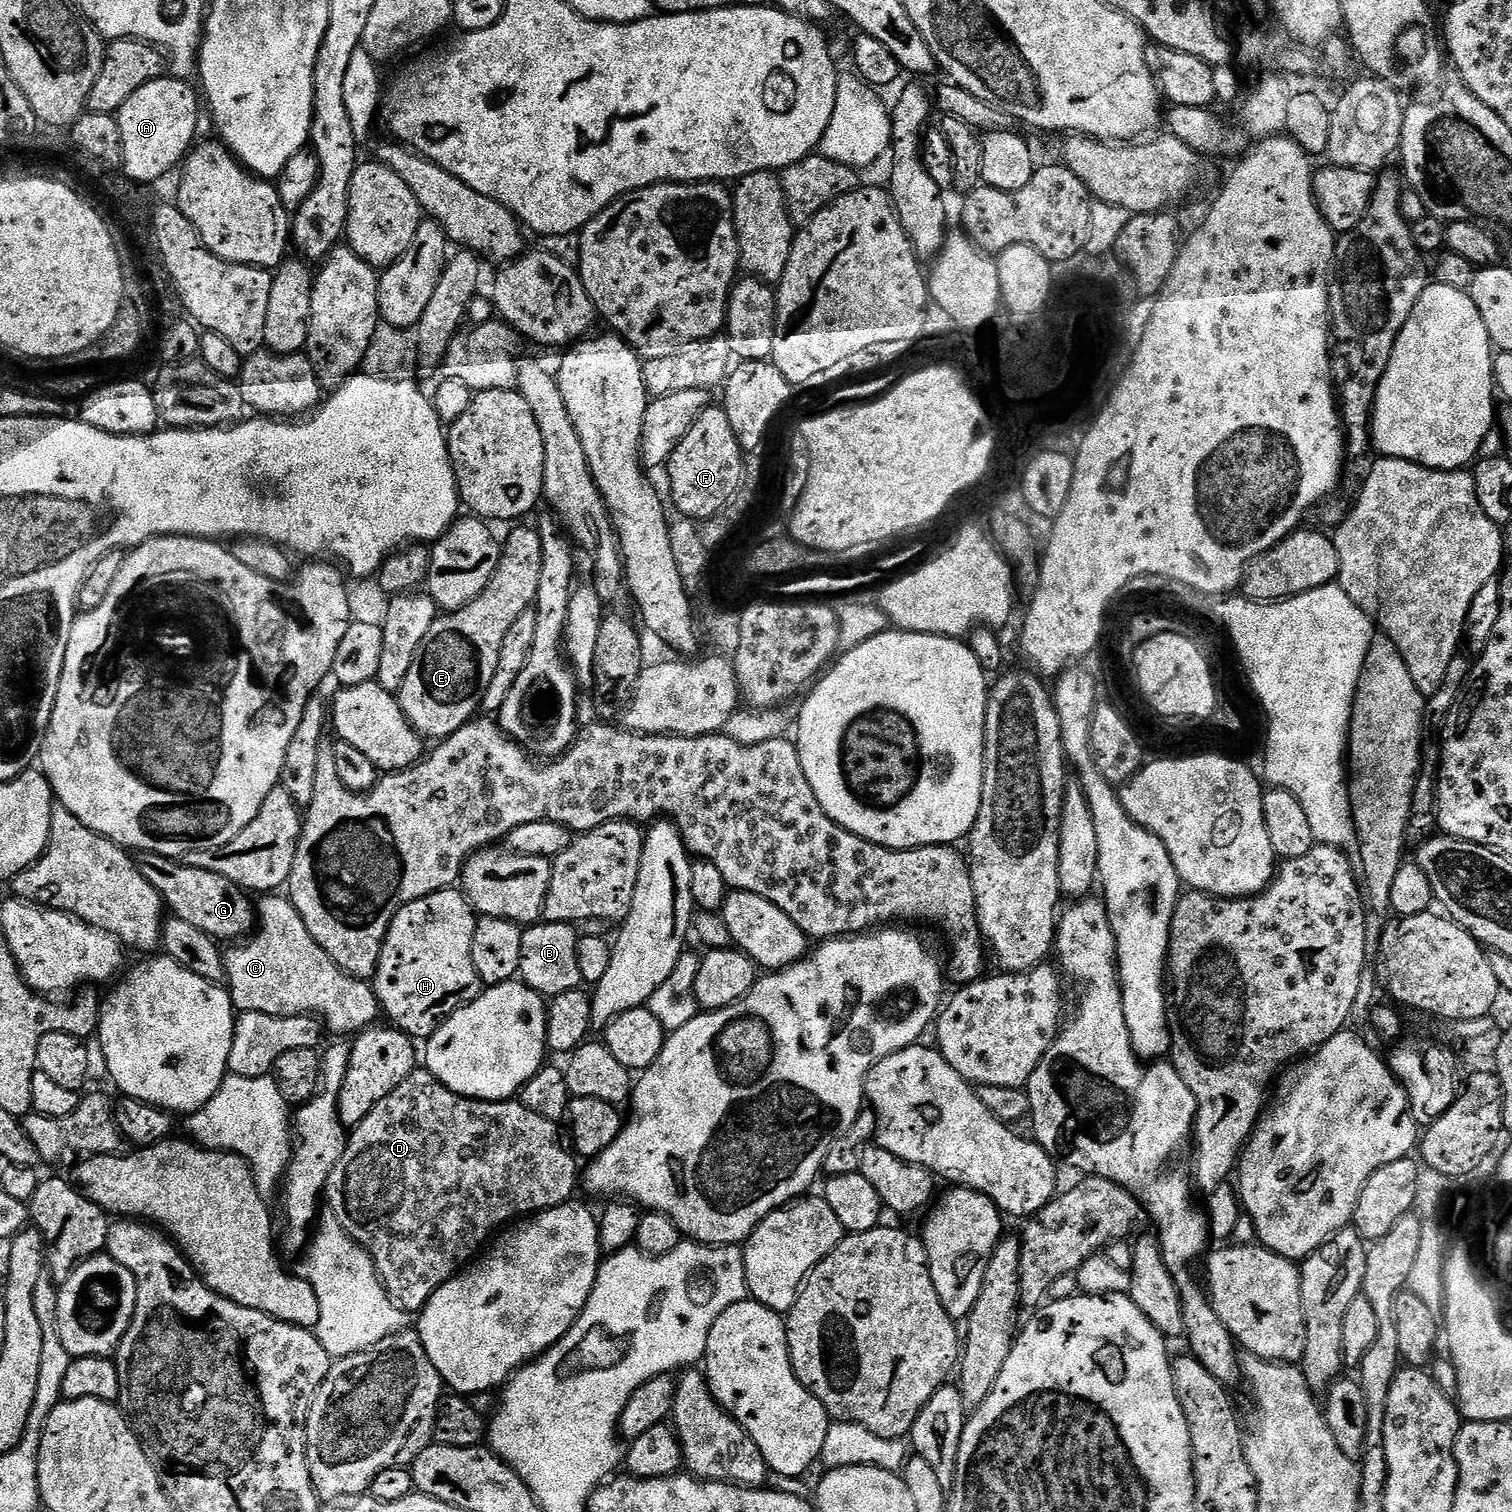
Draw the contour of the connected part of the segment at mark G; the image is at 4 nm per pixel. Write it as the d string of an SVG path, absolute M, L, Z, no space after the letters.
M136 852L134 859L142 876L164 899L171 915L182 918L182 922L198 926L198 930L210 934L217 942L239 941L257 927L258 912L253 897L245 889L230 882L230 878L222 878L222 874L214 874L210 870L186 866L179 859L153 852Z

